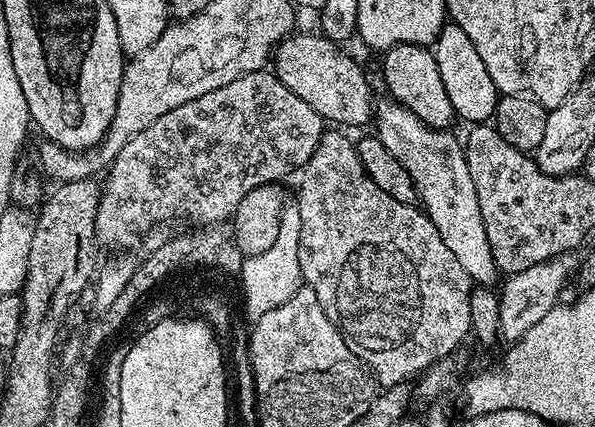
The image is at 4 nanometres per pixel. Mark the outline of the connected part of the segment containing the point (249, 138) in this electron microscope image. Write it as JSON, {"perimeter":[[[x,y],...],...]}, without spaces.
{"perimeter":[[[268,69],[246,73],[242,77],[230,81],[230,85],[222,85],[222,89],[214,89],[214,93],[202,93],[202,97],[198,97],[194,101],[186,101],[186,105],[178,105],[178,109],[170,109],[170,113],[162,113],[162,117],[158,117],[158,121],[146,125],[146,129],[142,129],[142,133],[130,137],[130,141],[126,141],[126,145],[122,145],[118,157],[106,172],[108,180],[103,180],[100,189],[100,200],[96,210],[96,242],[101,248],[109,247],[112,253],[120,253],[125,249],[132,249],[135,243],[137,246],[148,232],[155,227],[168,225],[171,219],[192,218],[196,225],[223,223],[231,220],[238,201],[242,201],[242,197],[246,197],[246,193],[250,193],[250,189],[258,189],[258,185],[276,183],[281,181],[280,179],[286,178],[291,171],[299,172],[303,169],[310,161],[314,149],[318,149],[318,141],[323,137],[325,130],[326,120],[317,111],[310,109],[310,105],[306,105],[306,101],[302,101],[302,97],[298,97],[298,93],[290,93],[290,89],[286,89],[286,85],[282,85],[280,78]]]}

